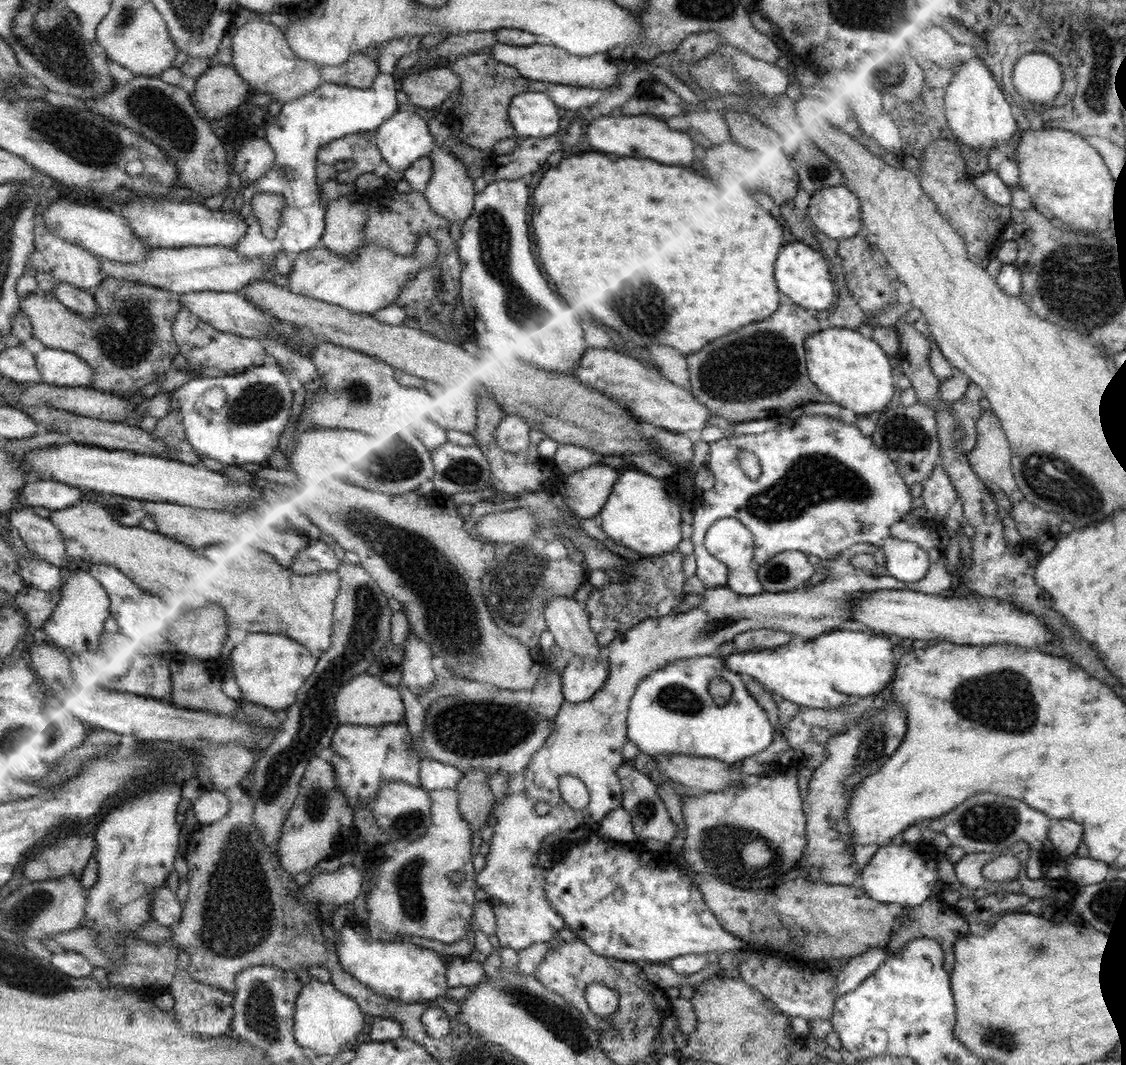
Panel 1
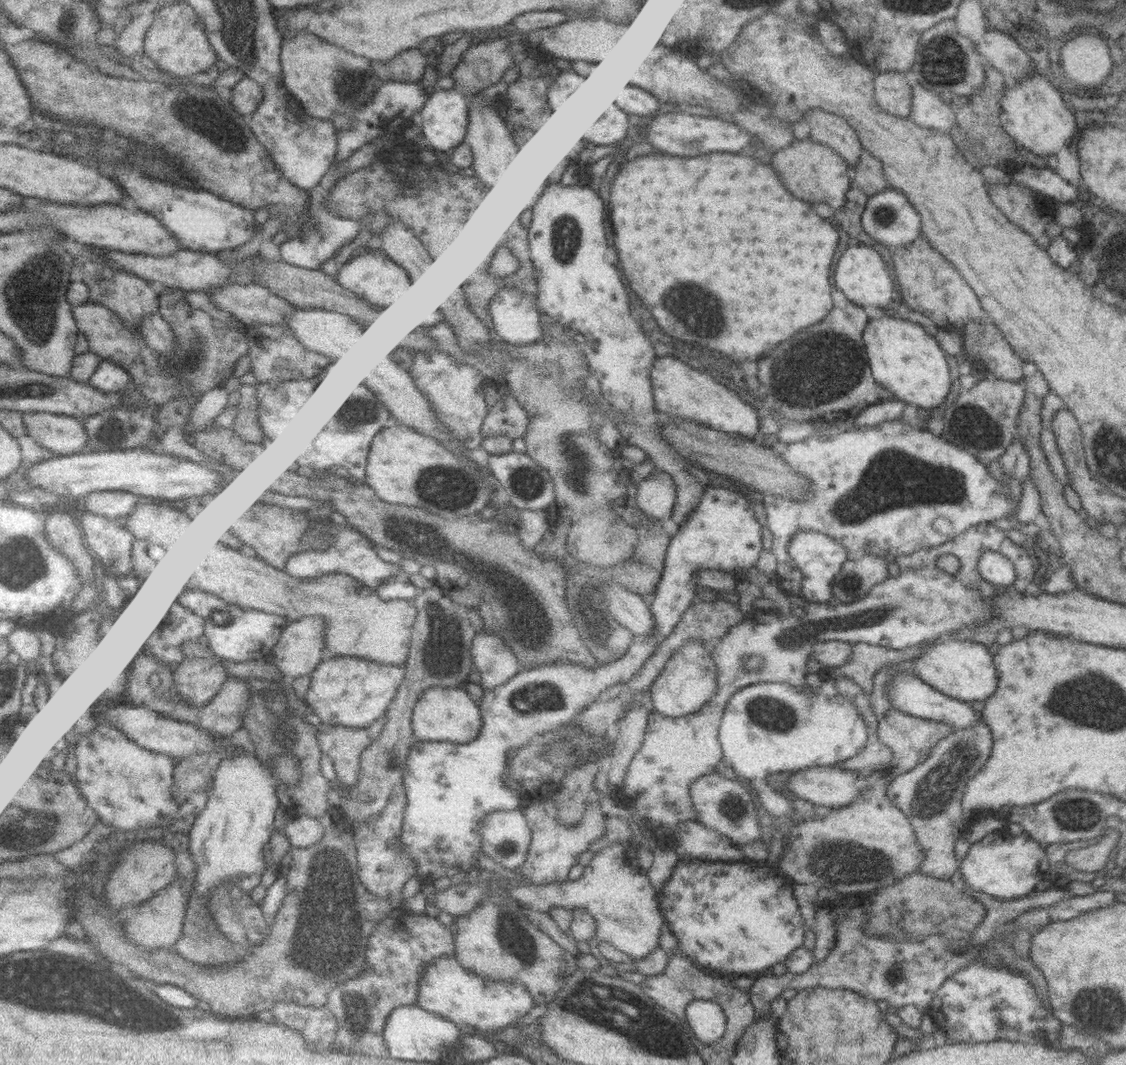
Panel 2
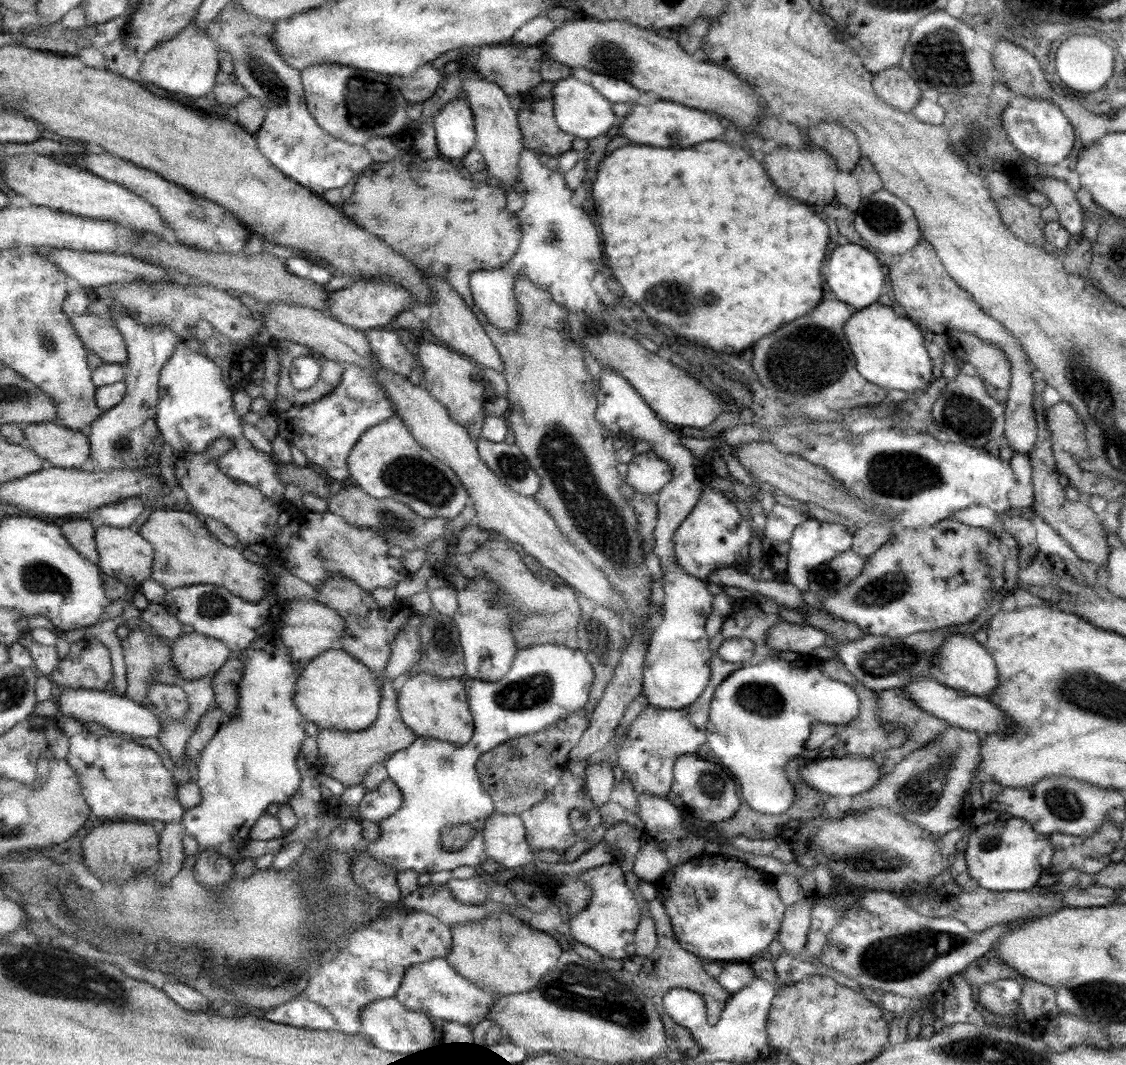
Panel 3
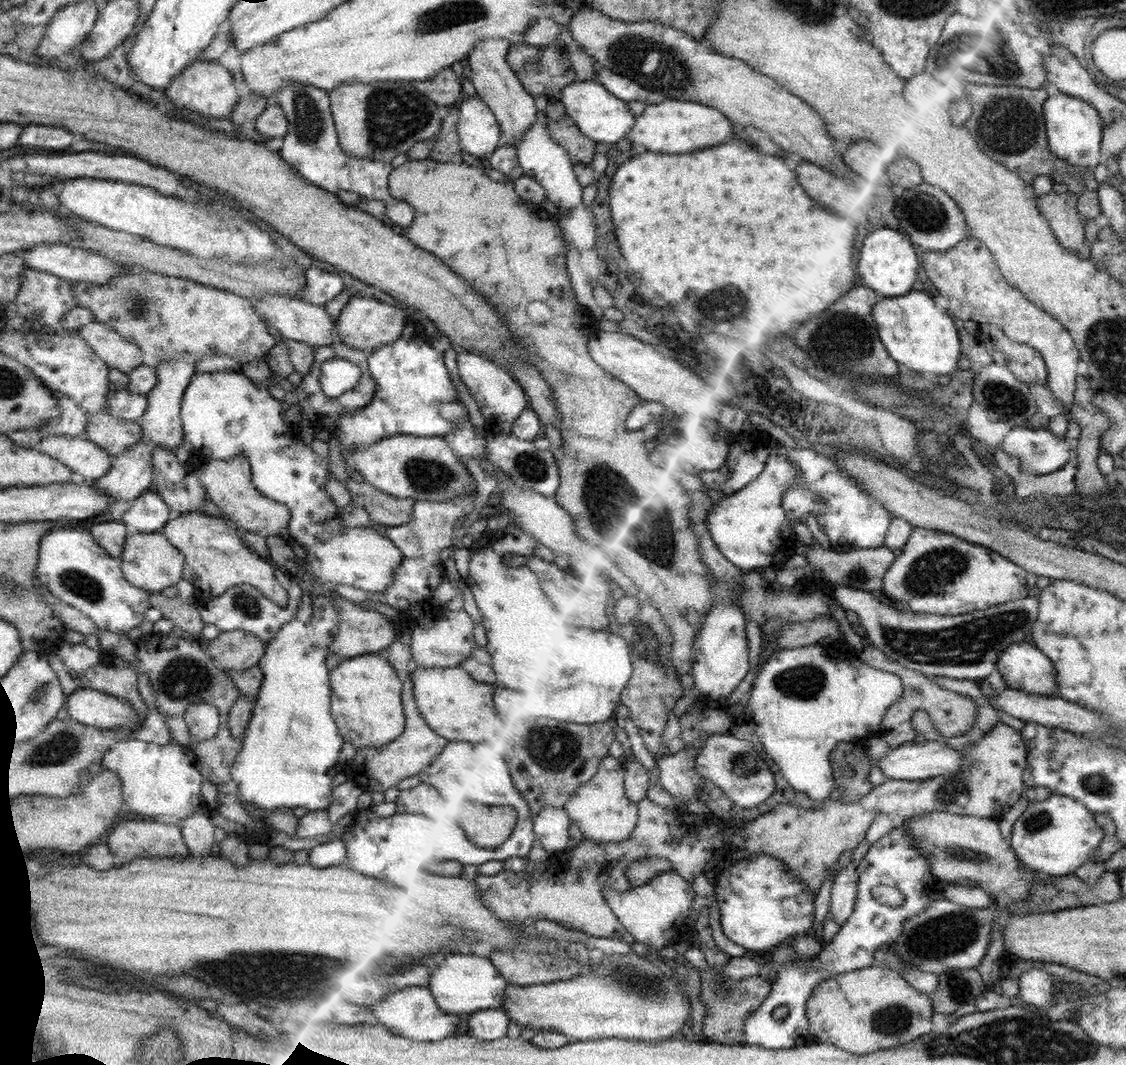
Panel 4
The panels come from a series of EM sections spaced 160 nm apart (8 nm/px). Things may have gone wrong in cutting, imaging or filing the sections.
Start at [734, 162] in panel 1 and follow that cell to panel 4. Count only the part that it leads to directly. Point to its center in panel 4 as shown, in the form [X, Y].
[838, 195]

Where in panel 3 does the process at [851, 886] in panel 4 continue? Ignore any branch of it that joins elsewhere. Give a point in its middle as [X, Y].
[794, 932]

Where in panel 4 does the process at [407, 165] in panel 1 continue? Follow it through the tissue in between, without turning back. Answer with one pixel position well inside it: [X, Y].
[480, 130]

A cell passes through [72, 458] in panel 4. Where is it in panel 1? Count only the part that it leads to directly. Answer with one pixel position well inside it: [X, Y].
[2, 422]

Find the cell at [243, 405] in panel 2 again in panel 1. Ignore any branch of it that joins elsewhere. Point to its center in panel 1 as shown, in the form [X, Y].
[171, 430]

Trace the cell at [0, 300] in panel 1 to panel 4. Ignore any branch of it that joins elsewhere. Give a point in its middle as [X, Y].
[34, 334]

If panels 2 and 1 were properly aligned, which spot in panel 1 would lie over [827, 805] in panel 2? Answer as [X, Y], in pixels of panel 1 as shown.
[733, 797]

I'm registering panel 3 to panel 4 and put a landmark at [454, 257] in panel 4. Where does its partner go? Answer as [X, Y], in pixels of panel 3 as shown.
[427, 252]

